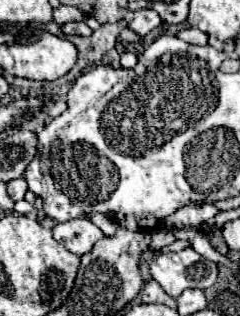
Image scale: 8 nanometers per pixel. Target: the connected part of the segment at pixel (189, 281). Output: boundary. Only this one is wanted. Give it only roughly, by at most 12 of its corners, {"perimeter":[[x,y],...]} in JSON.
{"perimeter":[[192,247],[158,255],[152,279],[170,295],[208,289],[218,265]]}

